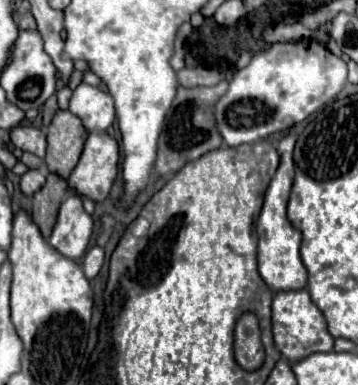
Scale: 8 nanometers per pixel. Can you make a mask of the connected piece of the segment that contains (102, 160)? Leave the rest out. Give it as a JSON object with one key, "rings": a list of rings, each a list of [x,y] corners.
{"rings":[[[90,133],[82,151],[82,157],[78,161],[78,165],[74,167],[72,175],[68,177],[68,187],[76,191],[78,197],[88,197],[94,203],[100,203],[108,197],[112,183],[118,175],[118,159],[120,159],[120,151],[118,151],[118,143],[104,133]]]}

